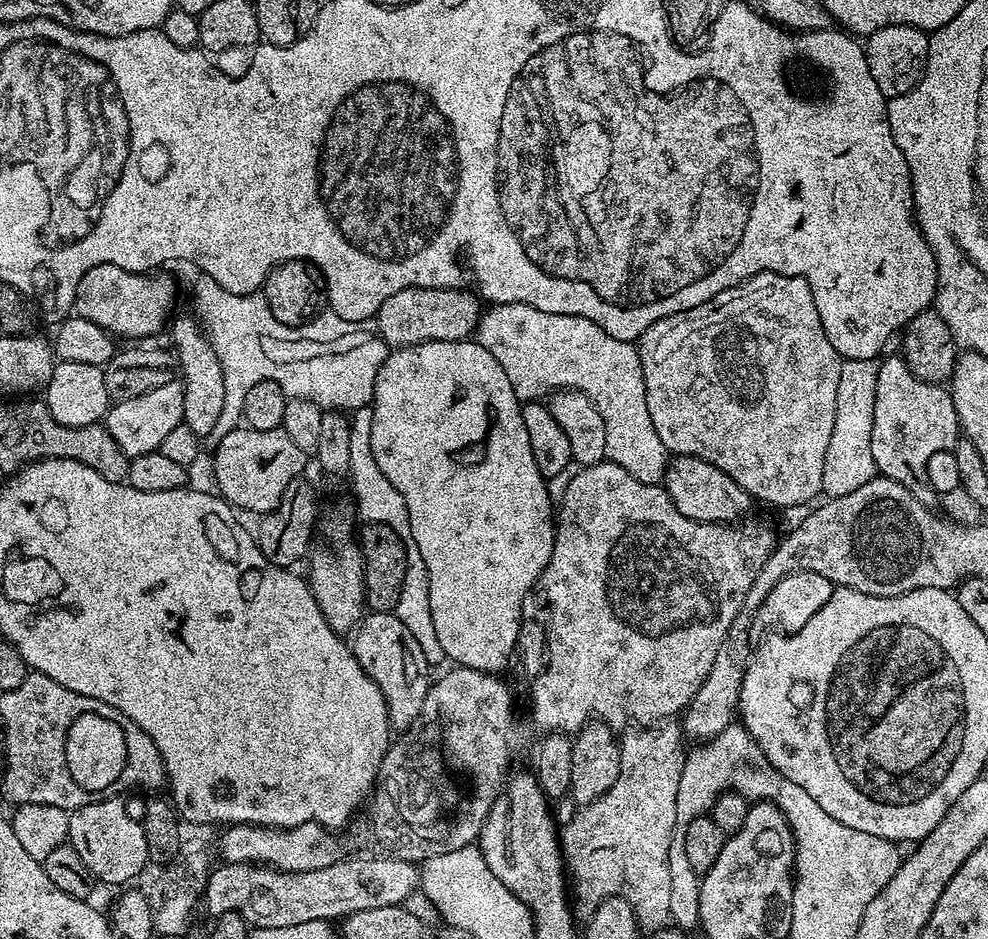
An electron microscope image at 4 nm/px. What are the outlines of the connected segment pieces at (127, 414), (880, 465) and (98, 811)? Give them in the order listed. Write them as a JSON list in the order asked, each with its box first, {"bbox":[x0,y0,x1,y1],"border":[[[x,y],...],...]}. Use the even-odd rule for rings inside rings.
[{"bbox":[106,378,184,456],"border":[[[173,378],[166,386],[158,386],[138,398],[126,398],[115,401],[109,407],[106,426],[110,430],[110,438],[118,442],[122,454],[141,456],[157,451],[162,446],[166,434],[174,430],[174,426],[184,423],[184,385]]]},{"bbox":[870,356,961,494],"border":[[[887,356],[879,361],[880,369],[876,375],[870,449],[879,475],[920,494],[928,482],[926,462],[930,462],[934,454],[955,449],[957,440],[961,439],[958,414],[947,387],[914,378],[903,356]]]},{"bbox":[67,798,150,886],"border":[[[120,798],[103,800],[75,809],[68,817],[67,843],[78,852],[82,862],[102,883],[124,886],[150,863],[143,823],[128,813]]]}]

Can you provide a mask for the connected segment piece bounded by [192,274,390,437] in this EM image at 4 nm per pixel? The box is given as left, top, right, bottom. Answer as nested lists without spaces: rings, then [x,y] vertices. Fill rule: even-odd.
[[[203,274],[197,277],[196,285],[192,288],[192,296],[196,299],[195,315],[210,346],[214,346],[214,354],[218,354],[218,362],[222,366],[222,383],[226,386],[222,415],[214,425],[217,437],[225,436],[232,427],[241,423],[242,402],[246,402],[246,393],[250,390],[250,386],[267,380],[278,382],[278,386],[282,386],[282,390],[289,398],[309,400],[317,404],[321,410],[337,409],[353,412],[371,403],[378,370],[390,351],[377,331],[375,321],[350,322],[338,318],[331,310],[325,310],[307,324],[283,324],[278,322],[278,318],[274,318],[274,314],[270,314],[270,306],[264,295],[230,294],[230,290],[222,290],[222,286],[214,282],[214,278]]]

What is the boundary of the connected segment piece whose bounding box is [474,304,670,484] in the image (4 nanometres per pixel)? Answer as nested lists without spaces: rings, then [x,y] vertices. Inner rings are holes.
[[[498,304],[489,307],[481,315],[474,339],[490,350],[490,354],[494,354],[494,359],[498,366],[502,366],[506,378],[510,378],[510,386],[514,386],[514,394],[521,402],[539,401],[553,392],[559,392],[561,388],[575,388],[577,392],[585,392],[594,406],[598,406],[598,414],[602,414],[602,422],[606,426],[605,457],[622,466],[622,470],[634,474],[638,482],[660,484],[663,481],[670,456],[662,446],[662,438],[658,438],[654,430],[654,421],[650,419],[650,410],[646,407],[646,378],[642,378],[640,349],[635,343],[614,338],[606,334],[602,326],[581,316],[546,314],[546,310],[534,310],[534,306],[529,304]]]

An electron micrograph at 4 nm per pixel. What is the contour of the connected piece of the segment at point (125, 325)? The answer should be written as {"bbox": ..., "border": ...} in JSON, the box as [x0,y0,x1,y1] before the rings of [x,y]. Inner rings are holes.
{"bbox":[75,264,176,342],"border":[[[117,264],[94,266],[76,287],[75,315],[90,318],[90,322],[102,326],[113,337],[125,336],[128,339],[125,341],[128,342],[147,341],[144,340],[147,336],[152,336],[163,328],[165,331],[173,315],[172,307],[176,304],[175,282],[168,276],[156,275],[160,274],[127,272]]]}

